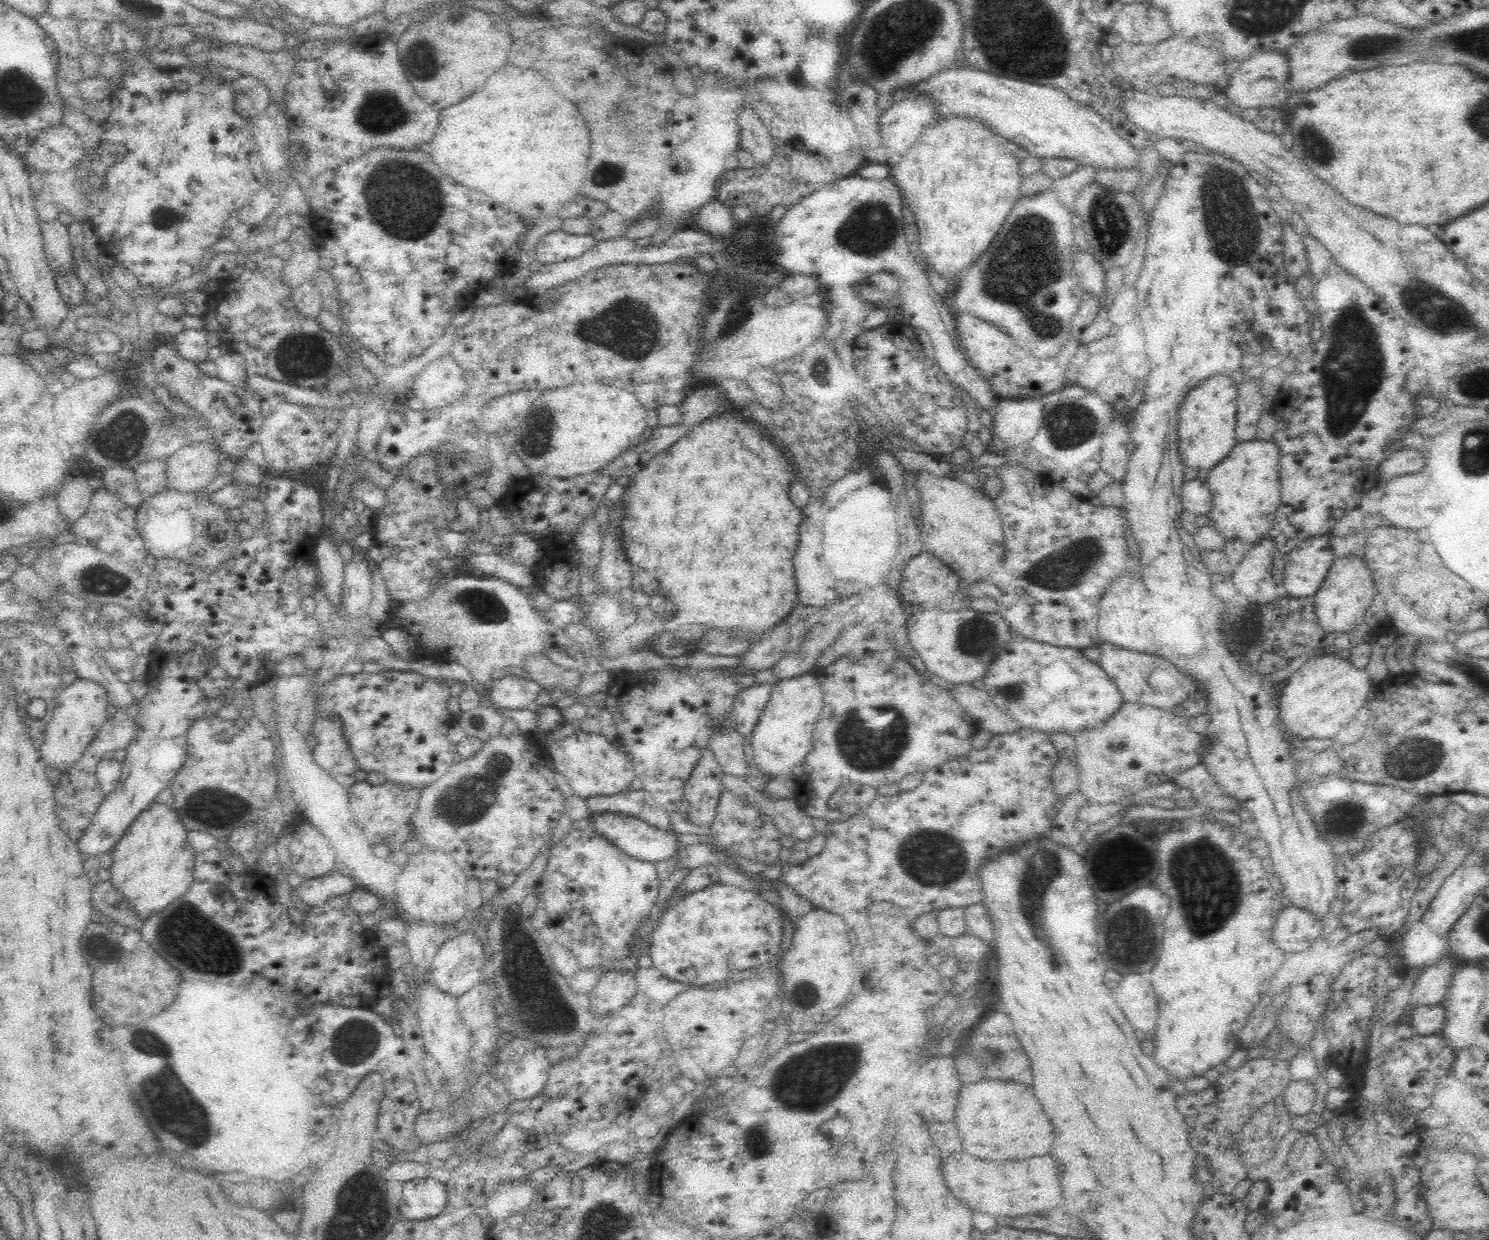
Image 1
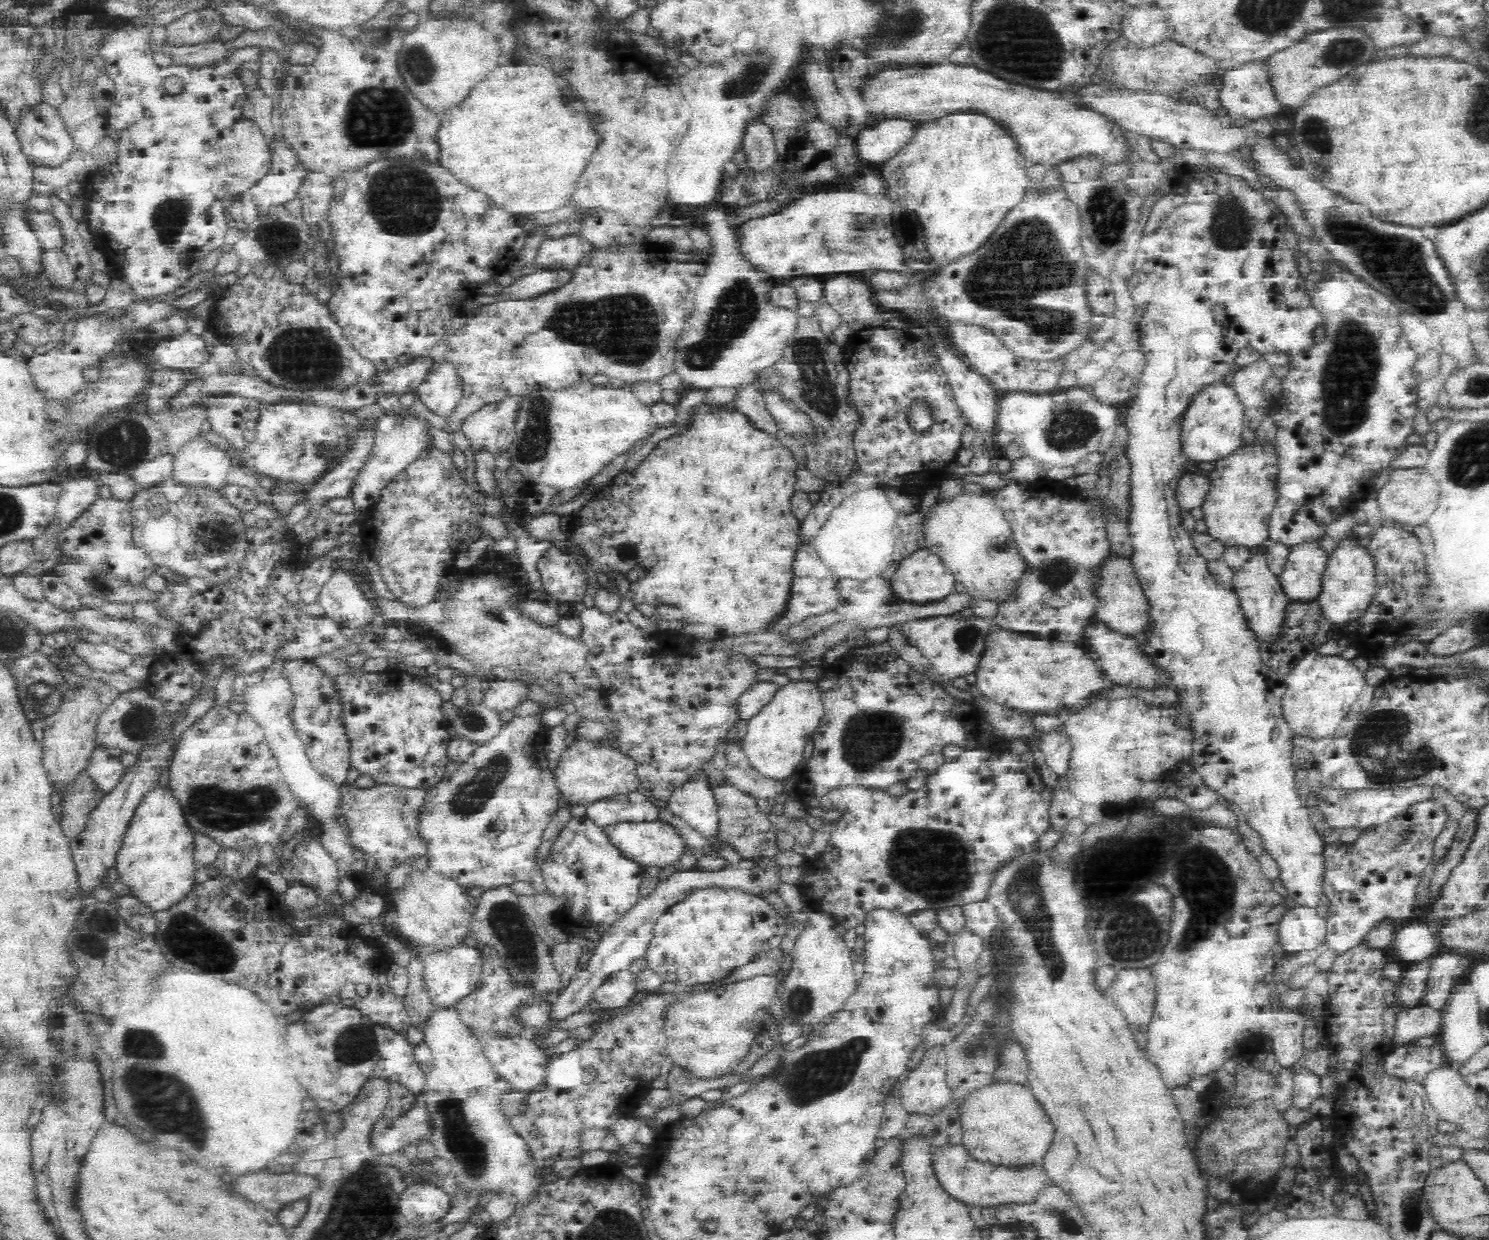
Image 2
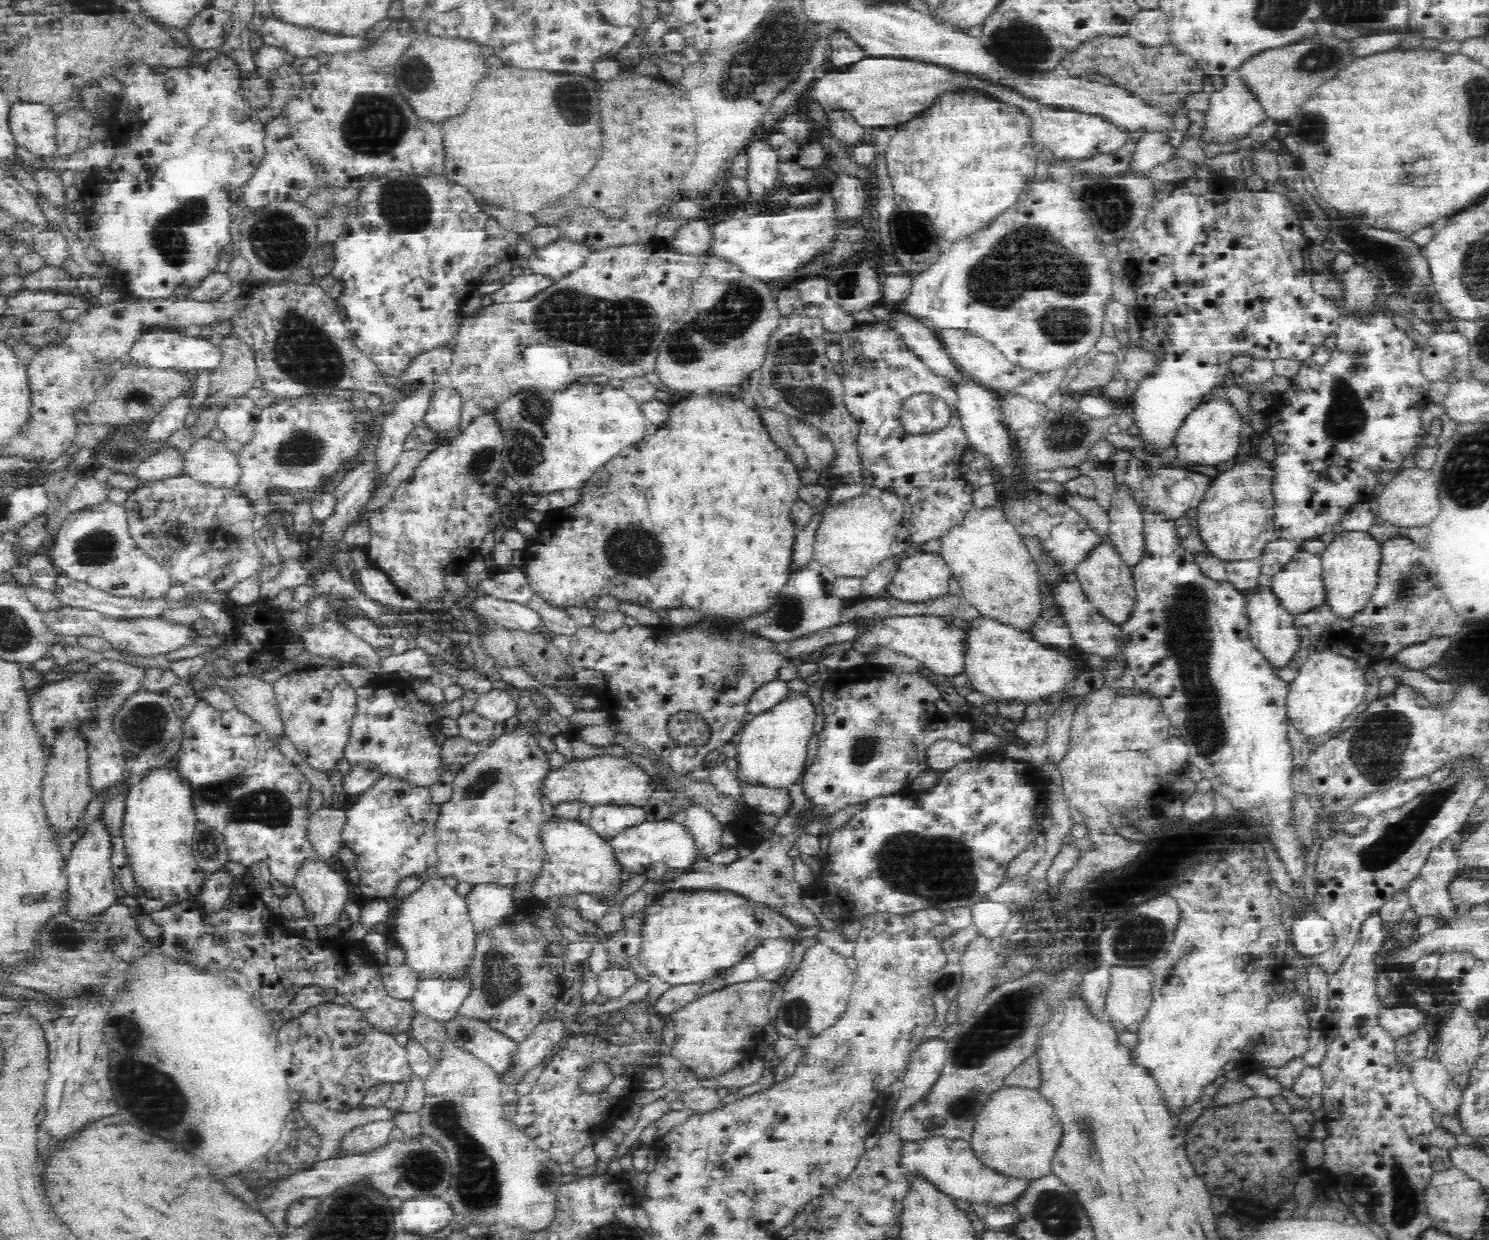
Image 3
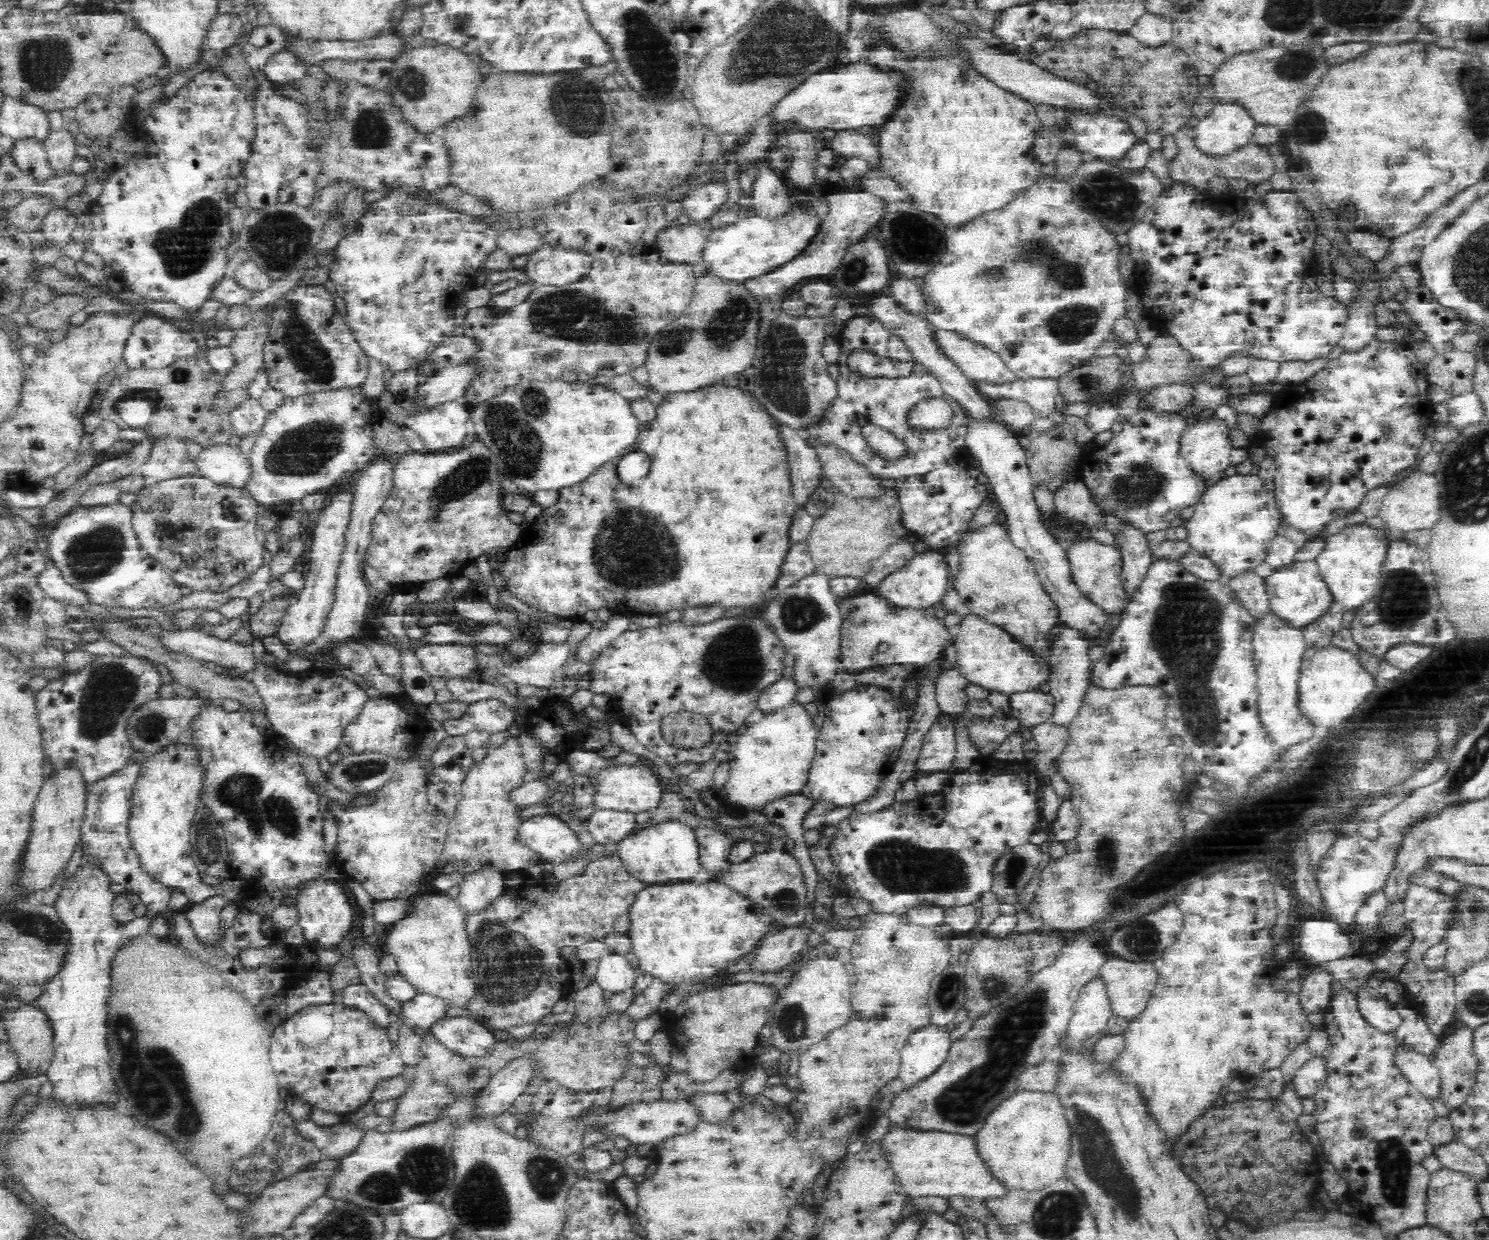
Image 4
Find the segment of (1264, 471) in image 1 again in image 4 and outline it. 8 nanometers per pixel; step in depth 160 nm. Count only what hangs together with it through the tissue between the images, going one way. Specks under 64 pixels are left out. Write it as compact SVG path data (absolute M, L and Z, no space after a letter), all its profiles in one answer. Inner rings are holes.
M1255 470L1246 475L1235 473L1210 483L1184 527L1190 548L1212 560L1226 580L1262 564L1268 543L1280 534L1281 518L1276 499Z

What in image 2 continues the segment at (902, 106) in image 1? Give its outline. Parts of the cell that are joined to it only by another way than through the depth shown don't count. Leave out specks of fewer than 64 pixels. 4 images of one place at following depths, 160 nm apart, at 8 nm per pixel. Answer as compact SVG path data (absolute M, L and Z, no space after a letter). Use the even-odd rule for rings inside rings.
M888 117L878 120L875 126L854 136L855 150L866 173L874 172L881 164L894 158L912 141L920 120L908 117Z

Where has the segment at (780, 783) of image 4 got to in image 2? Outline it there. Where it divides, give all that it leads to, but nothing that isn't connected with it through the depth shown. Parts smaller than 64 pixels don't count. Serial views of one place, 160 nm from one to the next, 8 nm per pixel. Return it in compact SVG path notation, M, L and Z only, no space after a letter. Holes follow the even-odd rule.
M779 679L779 686L770 702L754 718L750 718L740 732L751 767L765 778L778 782L800 772L811 745L810 738L824 715L824 705L816 681Z

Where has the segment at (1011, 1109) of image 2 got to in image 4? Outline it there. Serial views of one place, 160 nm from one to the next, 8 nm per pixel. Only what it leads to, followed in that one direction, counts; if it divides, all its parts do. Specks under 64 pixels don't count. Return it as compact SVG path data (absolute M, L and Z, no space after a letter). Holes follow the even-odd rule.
M1018 1090L1006 1100L1002 1100L984 1120L984 1126L974 1136L976 1148L980 1158L986 1162L990 1172L998 1182L1004 1182L1010 1190L1024 1188L1027 1191L1040 1190L1040 1186L1046 1186L1048 1182L1054 1182L1056 1178L1062 1178L1064 1174L1064 1162L1068 1158L1068 1124L1064 1122L1060 1102L1054 1094L1040 1094L1040 1091Z

